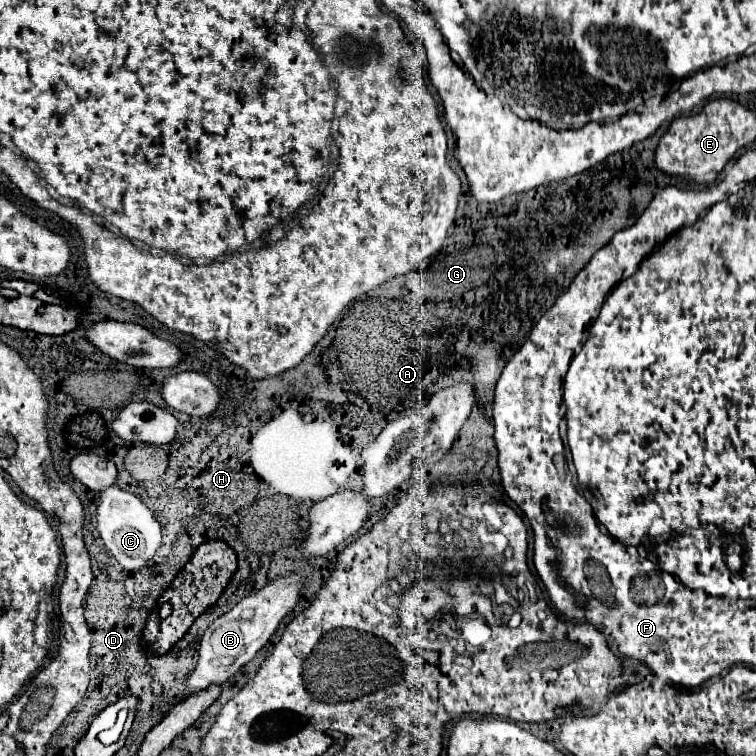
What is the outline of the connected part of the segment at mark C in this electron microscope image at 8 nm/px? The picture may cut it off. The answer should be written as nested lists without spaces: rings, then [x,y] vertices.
[[[109,486],[99,492],[99,504],[95,512],[97,512],[97,530],[101,534],[105,548],[125,570],[145,566],[145,562],[159,550],[161,526],[155,520],[153,512],[135,494],[121,490],[117,486]]]

